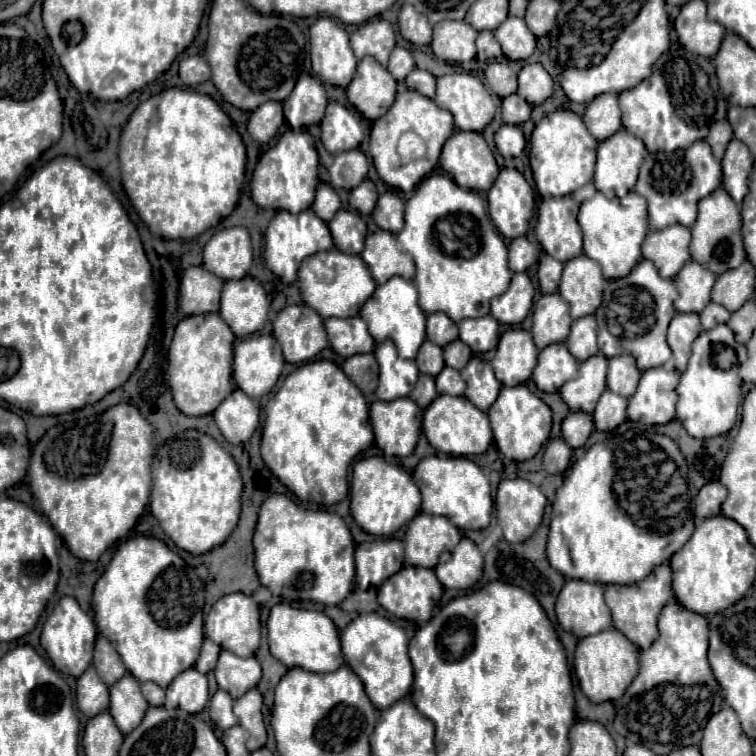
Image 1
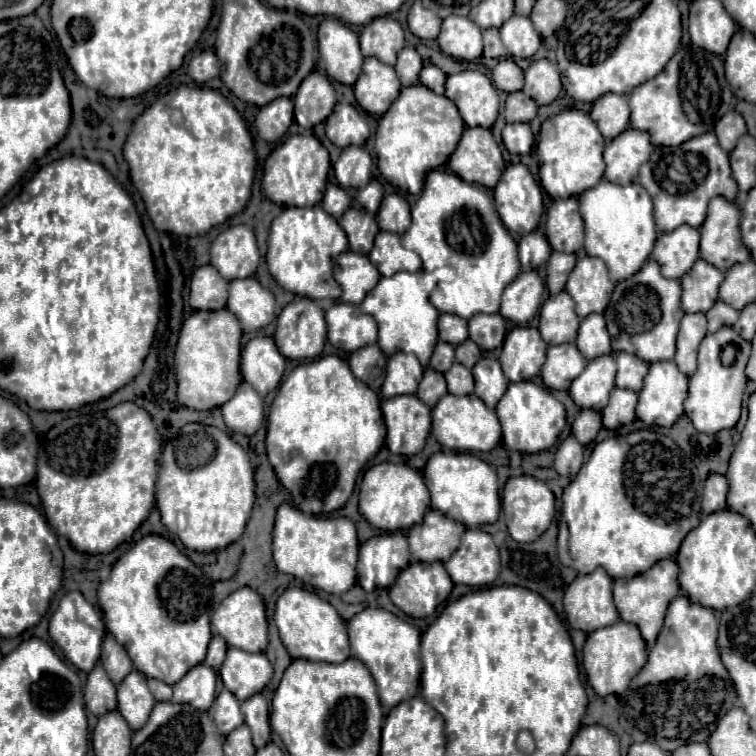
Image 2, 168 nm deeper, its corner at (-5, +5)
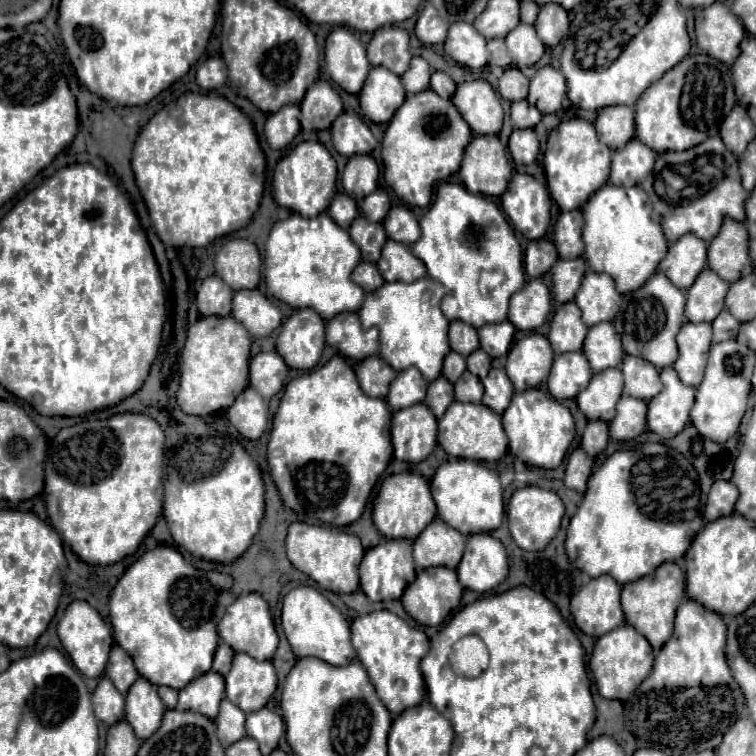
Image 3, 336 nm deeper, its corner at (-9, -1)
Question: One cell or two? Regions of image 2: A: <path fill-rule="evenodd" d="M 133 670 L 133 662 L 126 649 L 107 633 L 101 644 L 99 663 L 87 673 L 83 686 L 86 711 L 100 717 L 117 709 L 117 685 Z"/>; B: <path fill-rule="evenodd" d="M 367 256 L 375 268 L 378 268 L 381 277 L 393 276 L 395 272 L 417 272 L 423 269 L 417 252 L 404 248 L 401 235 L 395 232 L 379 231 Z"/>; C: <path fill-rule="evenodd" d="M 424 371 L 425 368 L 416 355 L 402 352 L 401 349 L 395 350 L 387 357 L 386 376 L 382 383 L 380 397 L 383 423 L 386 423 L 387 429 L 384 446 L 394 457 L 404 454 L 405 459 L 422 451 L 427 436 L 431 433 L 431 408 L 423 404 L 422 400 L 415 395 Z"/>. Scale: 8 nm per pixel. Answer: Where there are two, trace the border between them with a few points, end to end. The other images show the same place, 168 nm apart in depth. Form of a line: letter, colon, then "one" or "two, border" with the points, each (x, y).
A: two, border (98, 663), (104, 669), (105, 674), (116, 685)
B: one
C: two, border (414, 395), (400, 394), (381, 399)

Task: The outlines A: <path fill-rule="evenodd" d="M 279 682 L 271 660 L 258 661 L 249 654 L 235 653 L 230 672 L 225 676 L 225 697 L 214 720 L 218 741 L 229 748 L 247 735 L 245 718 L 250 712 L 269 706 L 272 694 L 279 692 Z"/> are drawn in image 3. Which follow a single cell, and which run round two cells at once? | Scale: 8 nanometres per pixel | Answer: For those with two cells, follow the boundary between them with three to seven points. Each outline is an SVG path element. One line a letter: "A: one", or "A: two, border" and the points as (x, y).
A: two, border (224, 697), (235, 703), (246, 714)

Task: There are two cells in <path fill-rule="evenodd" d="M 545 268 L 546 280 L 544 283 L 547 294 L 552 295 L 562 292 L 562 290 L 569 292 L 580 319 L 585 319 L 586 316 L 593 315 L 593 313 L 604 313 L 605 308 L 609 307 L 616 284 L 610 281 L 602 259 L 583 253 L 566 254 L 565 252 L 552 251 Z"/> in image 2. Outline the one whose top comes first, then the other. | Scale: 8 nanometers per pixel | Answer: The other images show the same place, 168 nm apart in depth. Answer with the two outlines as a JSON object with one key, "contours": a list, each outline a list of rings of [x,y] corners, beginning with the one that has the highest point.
{"contours":[[[[555,252],[547,261],[545,287],[548,295],[552,295],[565,290],[566,282],[571,269],[577,261],[578,254],[566,254],[565,252]]],[[[580,253],[568,276],[565,291],[574,300],[578,317],[585,319],[593,313],[605,312],[615,285],[610,281],[602,259]]]]}

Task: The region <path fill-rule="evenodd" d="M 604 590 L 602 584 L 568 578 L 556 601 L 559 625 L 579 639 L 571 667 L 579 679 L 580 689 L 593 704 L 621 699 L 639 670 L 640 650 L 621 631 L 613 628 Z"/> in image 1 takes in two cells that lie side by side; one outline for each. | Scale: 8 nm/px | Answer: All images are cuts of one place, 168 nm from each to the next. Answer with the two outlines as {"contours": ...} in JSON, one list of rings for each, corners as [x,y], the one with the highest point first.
{"contours":[[[[568,578],[556,601],[556,617],[563,630],[581,640],[612,628],[604,590],[602,584]]],[[[612,627],[582,638],[576,648],[571,667],[579,679],[583,694],[593,701],[593,704],[605,701],[616,702],[621,699],[633,678],[638,674],[640,656],[638,647],[629,641],[621,631]]]]}

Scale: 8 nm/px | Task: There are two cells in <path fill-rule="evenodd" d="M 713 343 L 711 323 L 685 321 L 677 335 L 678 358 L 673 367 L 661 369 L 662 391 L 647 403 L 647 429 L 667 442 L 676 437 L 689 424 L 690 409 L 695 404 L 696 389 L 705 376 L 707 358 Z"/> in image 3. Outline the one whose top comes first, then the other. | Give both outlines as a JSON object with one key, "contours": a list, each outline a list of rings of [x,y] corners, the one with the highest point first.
{"contours":[[[[685,321],[677,335],[678,358],[673,368],[681,382],[697,388],[703,381],[707,358],[713,343],[711,323]]],[[[673,367],[661,371],[662,391],[647,403],[647,429],[667,442],[689,424],[690,409],[695,404],[696,389],[681,382]]]]}

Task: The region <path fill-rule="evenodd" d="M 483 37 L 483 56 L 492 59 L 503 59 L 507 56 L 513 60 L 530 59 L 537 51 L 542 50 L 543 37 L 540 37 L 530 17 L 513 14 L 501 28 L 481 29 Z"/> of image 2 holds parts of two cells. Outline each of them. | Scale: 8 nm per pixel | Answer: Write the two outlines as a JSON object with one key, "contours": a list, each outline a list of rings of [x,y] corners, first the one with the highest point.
{"contours":[[[[513,14],[499,28],[502,44],[507,48],[509,58],[513,60],[530,59],[537,51],[542,50],[543,37],[540,37],[530,17]]],[[[498,28],[481,29],[483,37],[483,56],[492,59],[503,59],[509,55],[502,44]]]]}

